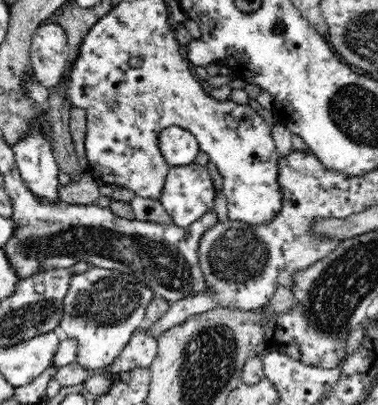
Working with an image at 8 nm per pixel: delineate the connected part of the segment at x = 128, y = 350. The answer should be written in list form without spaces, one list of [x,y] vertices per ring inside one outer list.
[[[145,326],[136,328],[134,336],[129,340],[119,356],[105,369],[113,374],[135,370],[135,368],[150,368],[157,356],[157,340],[147,334]]]

